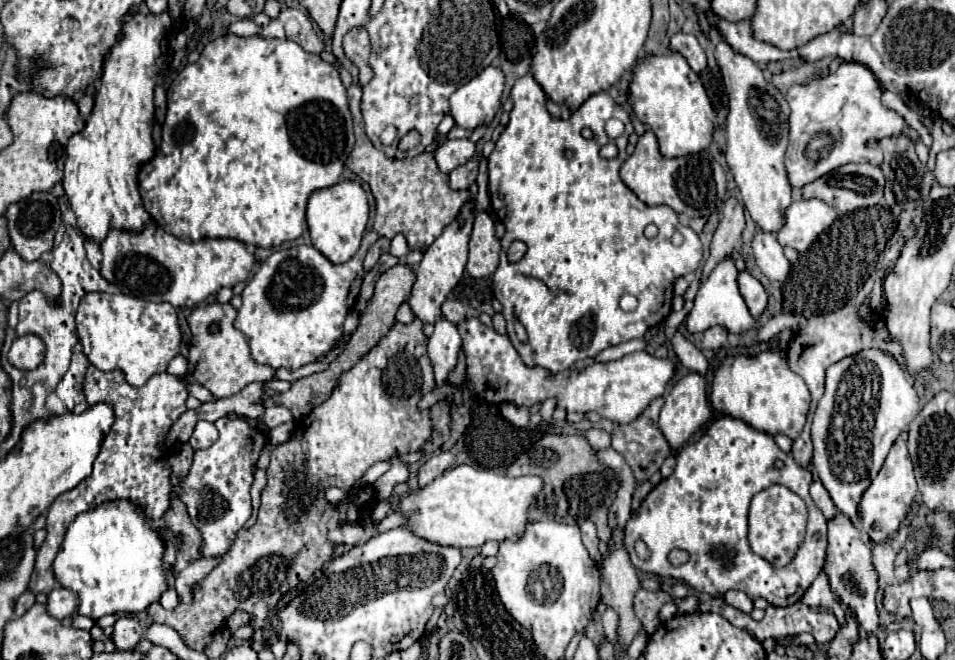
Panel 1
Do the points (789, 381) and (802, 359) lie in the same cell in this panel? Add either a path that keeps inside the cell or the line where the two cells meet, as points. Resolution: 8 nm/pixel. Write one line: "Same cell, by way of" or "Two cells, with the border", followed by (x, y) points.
Two cells, with the border (786, 352), (789, 368), (805, 381), (812, 398), (805, 427), (801, 435), (794, 441)

